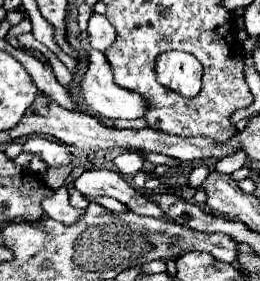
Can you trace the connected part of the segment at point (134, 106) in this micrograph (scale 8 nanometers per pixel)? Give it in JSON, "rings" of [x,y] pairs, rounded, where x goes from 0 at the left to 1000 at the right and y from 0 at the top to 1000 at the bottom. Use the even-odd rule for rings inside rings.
{"rings":[[[338,114],[308,121],[308,157],[338,185],[338,235],[331,235],[315,299],[300,306],[300,356],[315,356],[315,370],[346,399],[362,399],[377,413],[400,413],[400,420],[492,420],[492,427],[515,427],[515,420],[554,413],[562,363],[546,356],[546,342],[523,335],[523,327],[477,320],[477,313],[462,313],[462,306],[438,299],[438,278],[431,278],[431,256],[423,256],[423,228],[415,228],[408,199],[392,185],[377,185],[369,171],[354,171]]]}

